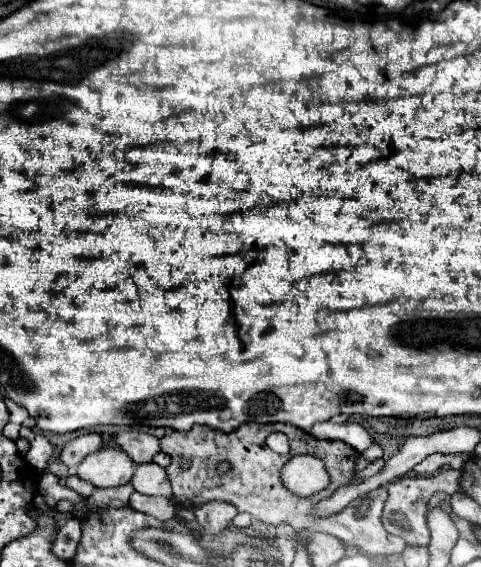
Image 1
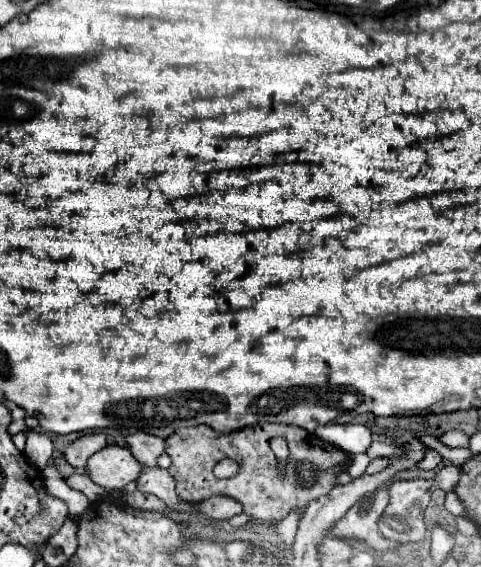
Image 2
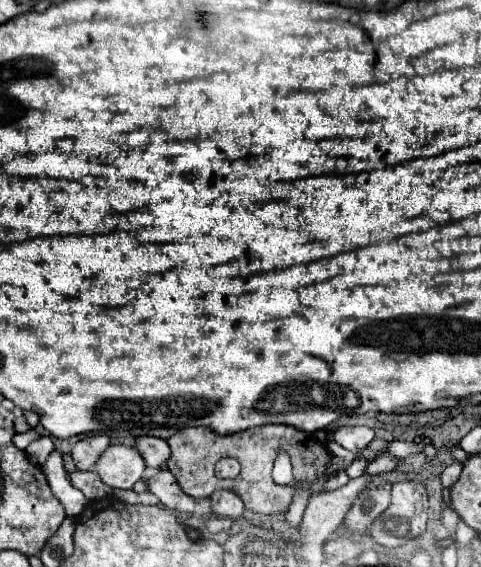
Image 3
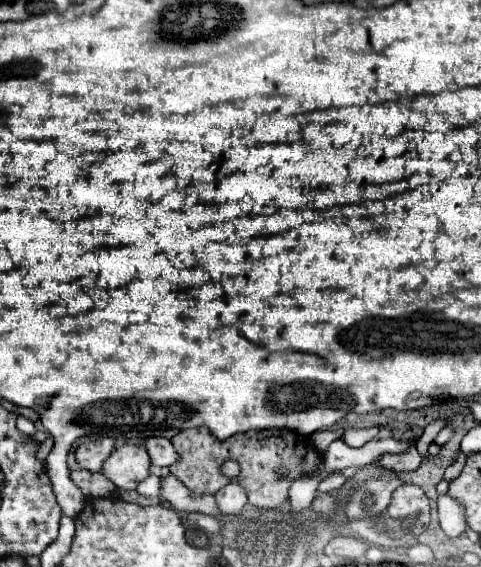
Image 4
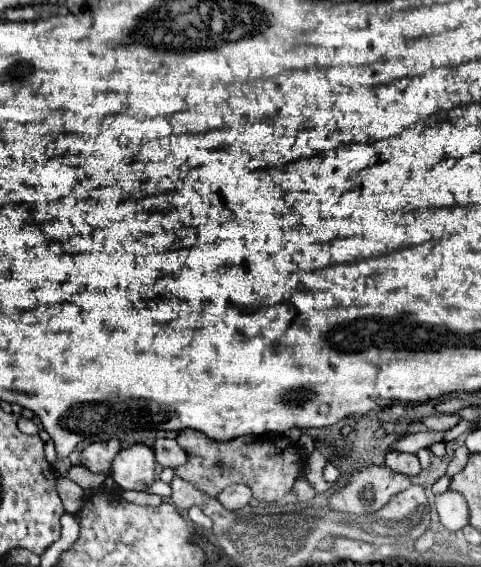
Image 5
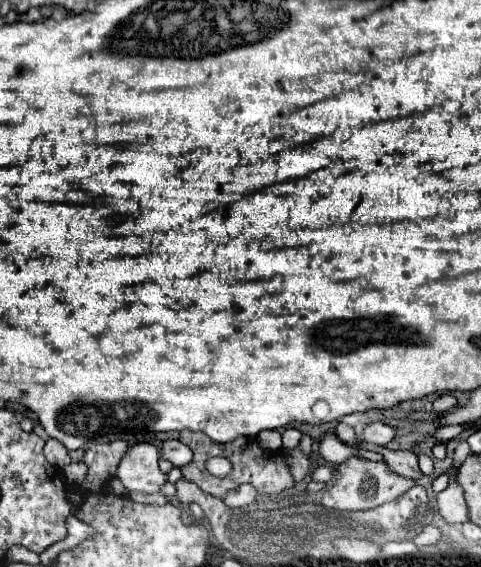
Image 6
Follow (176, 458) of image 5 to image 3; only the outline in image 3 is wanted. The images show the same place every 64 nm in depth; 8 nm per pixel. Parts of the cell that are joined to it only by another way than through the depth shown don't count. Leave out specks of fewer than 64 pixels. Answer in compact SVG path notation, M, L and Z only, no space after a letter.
M140 436L136 448L142 454L142 458L146 460L146 466L150 466L150 468L160 468L162 464L166 464L170 460L170 446L164 438Z

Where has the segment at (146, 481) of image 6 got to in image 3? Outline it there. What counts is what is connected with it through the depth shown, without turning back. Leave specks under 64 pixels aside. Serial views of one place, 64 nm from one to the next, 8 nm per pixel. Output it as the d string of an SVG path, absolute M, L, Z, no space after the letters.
M110 446L98 460L96 472L112 488L132 488L144 476L144 458L130 446Z

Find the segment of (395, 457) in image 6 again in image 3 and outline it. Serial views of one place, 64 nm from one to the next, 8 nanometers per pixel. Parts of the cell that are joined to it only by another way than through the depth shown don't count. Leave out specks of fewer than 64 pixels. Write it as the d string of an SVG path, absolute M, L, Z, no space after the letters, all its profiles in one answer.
M382 454L376 456L370 464L368 464L368 474L380 474L380 472L390 472L398 468L398 460L392 454Z

